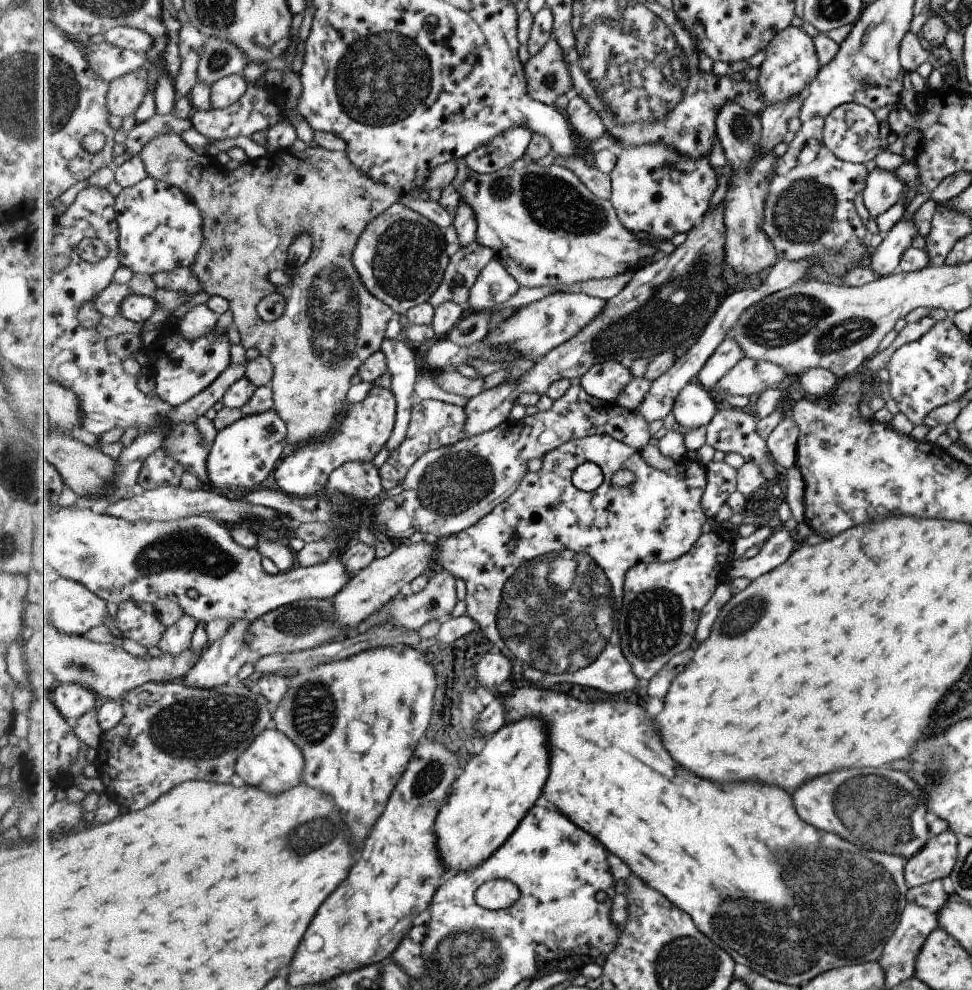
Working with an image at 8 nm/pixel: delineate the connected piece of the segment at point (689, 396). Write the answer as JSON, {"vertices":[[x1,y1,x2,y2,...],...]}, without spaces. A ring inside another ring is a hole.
{"vertices":[[700,382,687,384,677,400,675,400,672,414,676,422,687,429,707,427,719,410,712,394,703,388]]}

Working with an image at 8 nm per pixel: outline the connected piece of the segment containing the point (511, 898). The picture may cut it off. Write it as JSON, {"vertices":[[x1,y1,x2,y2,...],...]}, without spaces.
{"vertices":[[491,879,476,893,477,904,488,910,512,908,519,898,521,890,515,882,507,879]]}

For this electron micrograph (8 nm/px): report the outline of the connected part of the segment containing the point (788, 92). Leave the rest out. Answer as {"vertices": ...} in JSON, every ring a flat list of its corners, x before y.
{"vertices":[[789,26,773,38,769,47,765,50,766,58,760,64,760,75,758,76,759,88,763,92,765,104,781,104,789,102,791,98,799,96,806,91,807,85,815,79,815,72,819,69,817,66,817,56,813,52,811,38,807,38,801,32,800,26]]}

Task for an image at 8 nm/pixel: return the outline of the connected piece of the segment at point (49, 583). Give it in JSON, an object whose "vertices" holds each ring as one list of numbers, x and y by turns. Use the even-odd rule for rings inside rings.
{"vertices":[[60,576,53,578,39,578,33,581,29,587,25,603,38,607,40,612,51,612,51,623,58,631,69,635,83,635,95,626,105,624,107,618,107,602,100,598,83,584]]}

